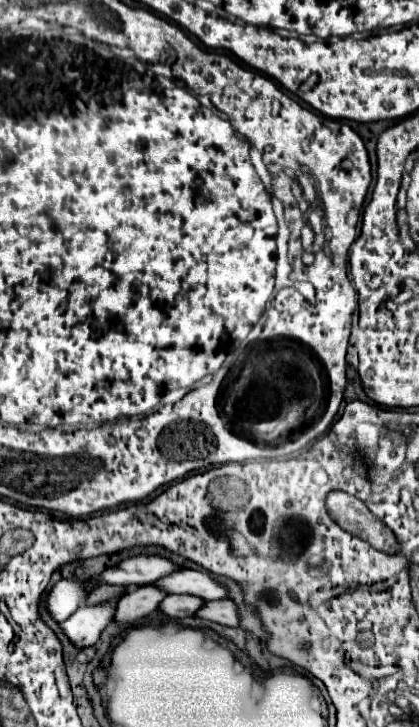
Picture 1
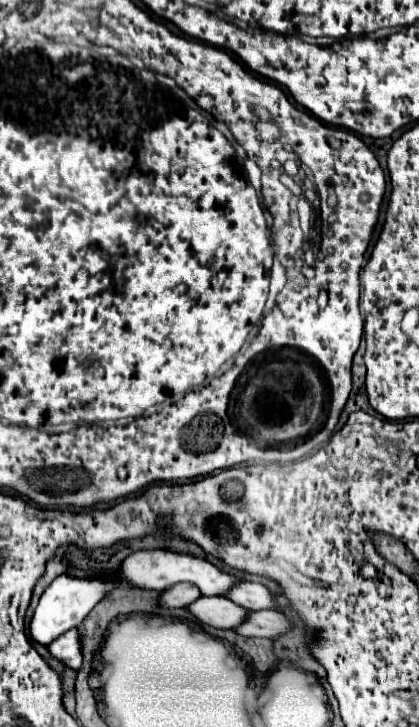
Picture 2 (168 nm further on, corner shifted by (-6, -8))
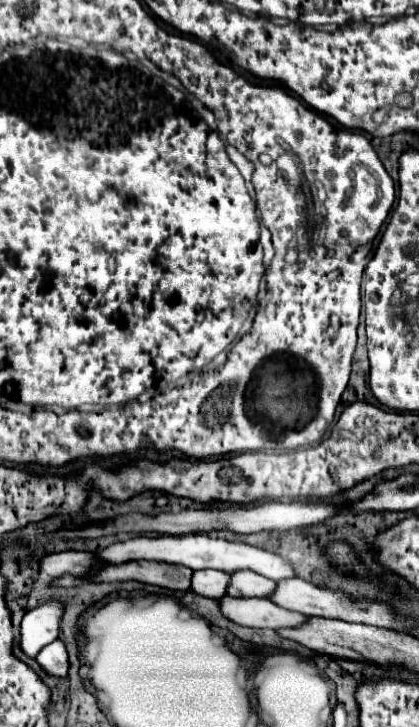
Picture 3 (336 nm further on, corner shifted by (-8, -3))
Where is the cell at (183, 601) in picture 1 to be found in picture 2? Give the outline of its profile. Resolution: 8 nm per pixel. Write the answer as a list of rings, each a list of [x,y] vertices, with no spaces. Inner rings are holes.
[[[201,596],[197,602],[193,602],[189,606],[189,610],[205,624],[215,626],[215,628],[223,628],[223,630],[235,630],[237,626],[243,624],[245,616],[249,614],[247,608],[229,602],[229,598],[225,596]]]

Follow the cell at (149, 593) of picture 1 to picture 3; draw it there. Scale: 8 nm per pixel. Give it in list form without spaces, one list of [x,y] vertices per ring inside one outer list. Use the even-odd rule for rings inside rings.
[[[201,569],[201,571],[193,571],[191,577],[191,591],[203,597],[211,597],[211,599],[219,599],[221,595],[225,595],[229,583],[229,575],[223,571],[215,571],[215,569]]]

